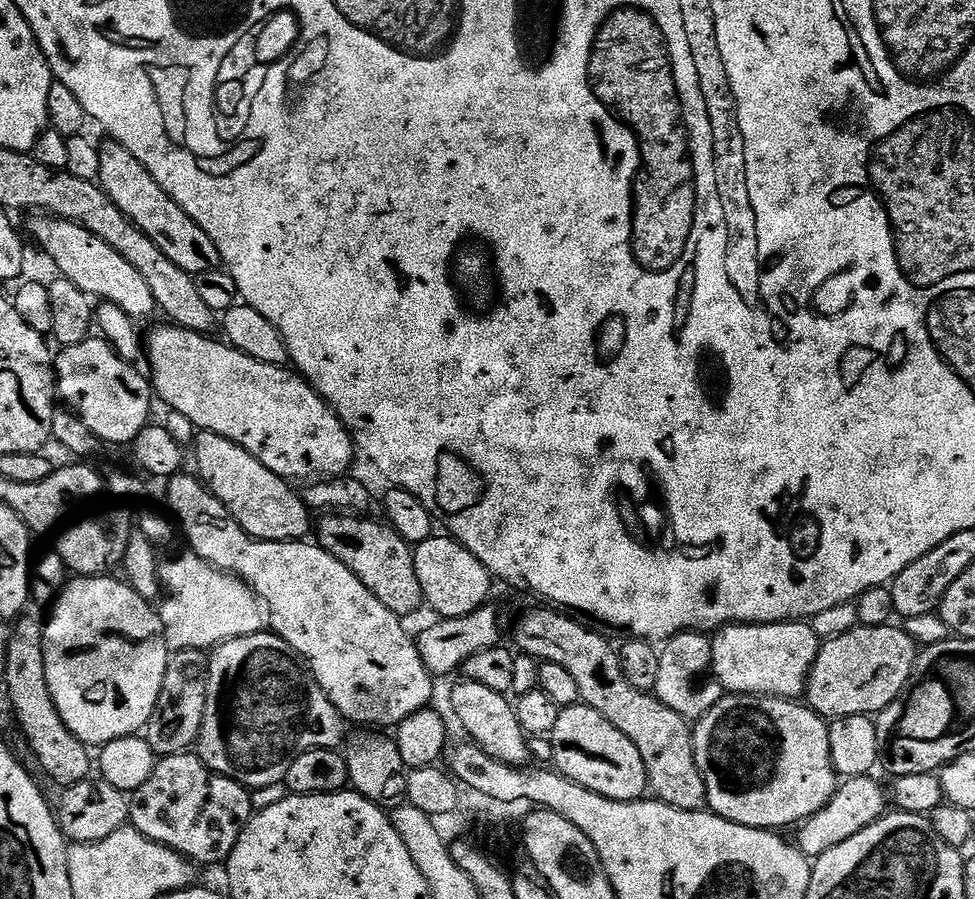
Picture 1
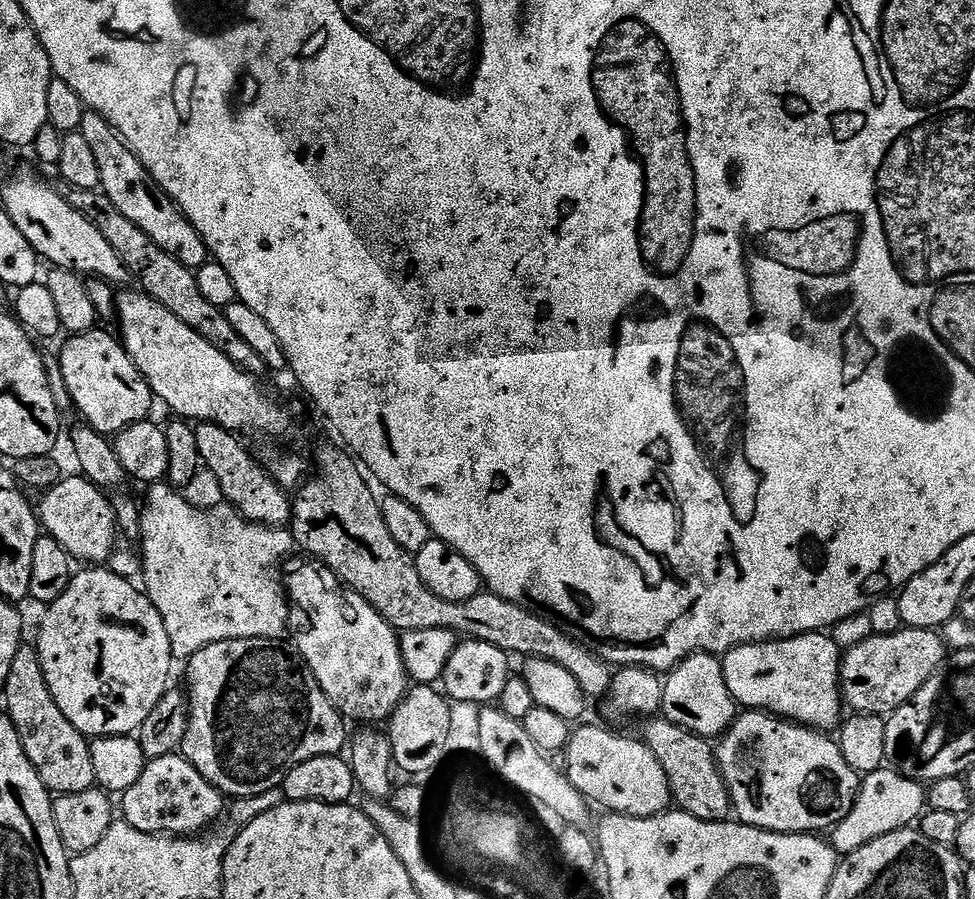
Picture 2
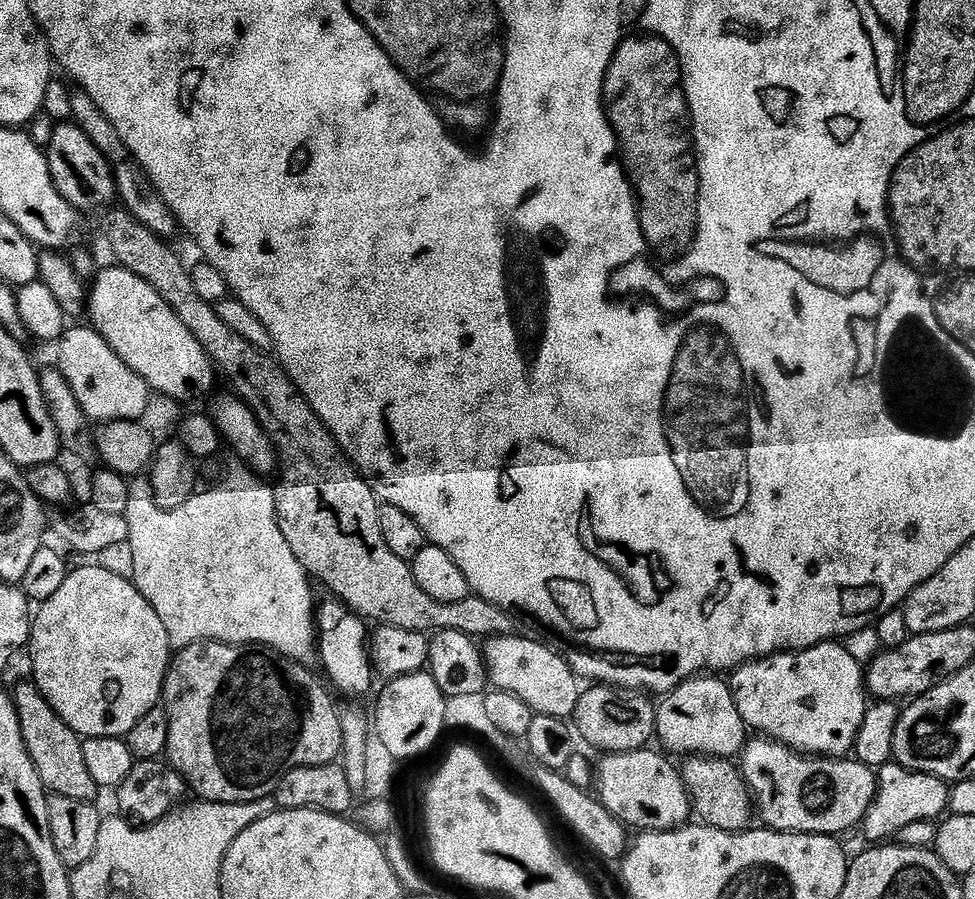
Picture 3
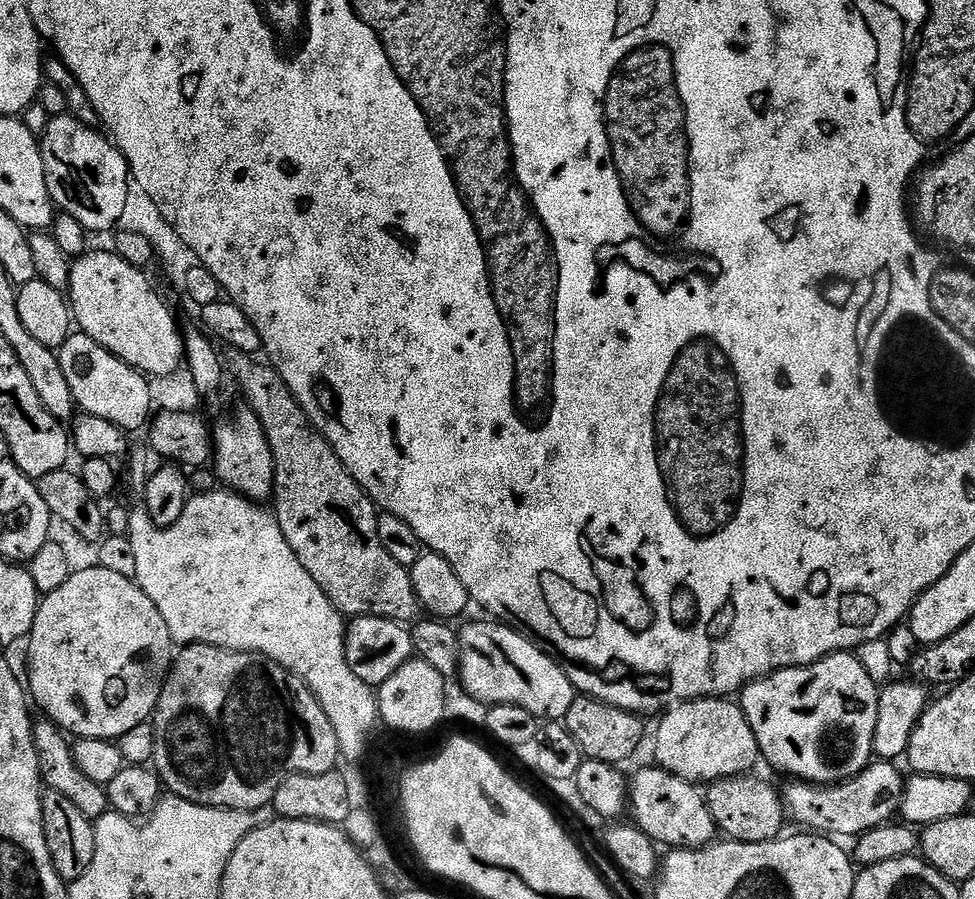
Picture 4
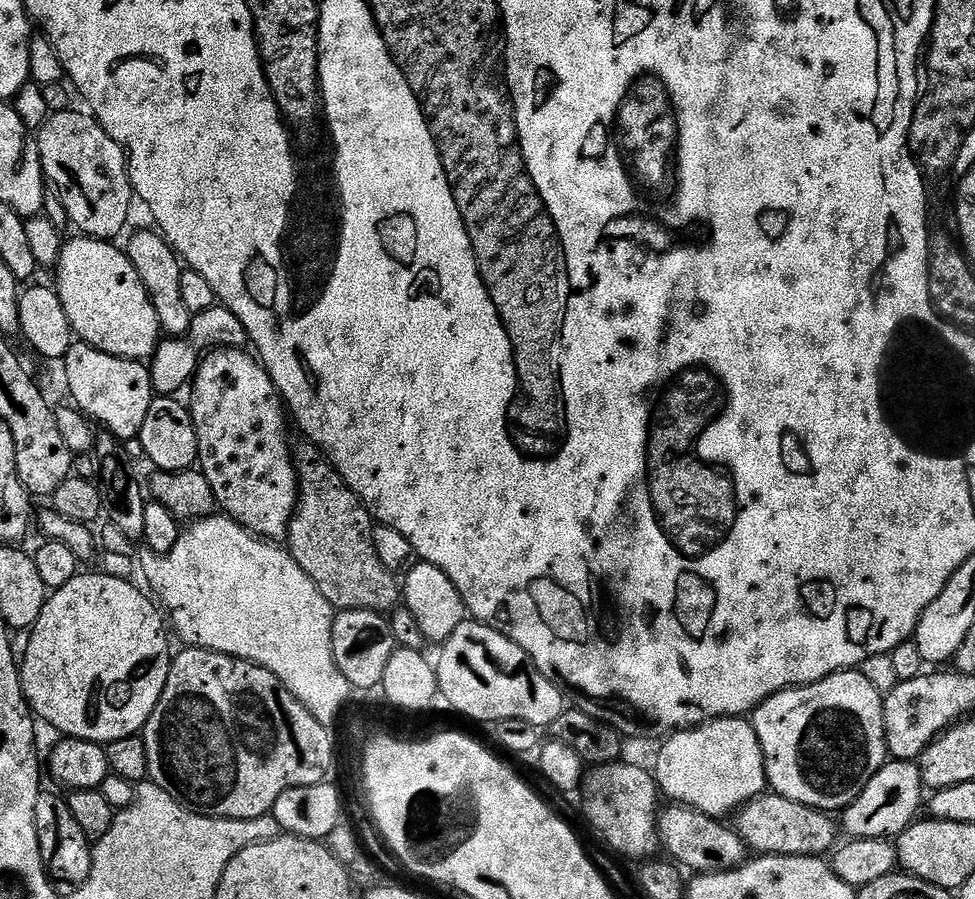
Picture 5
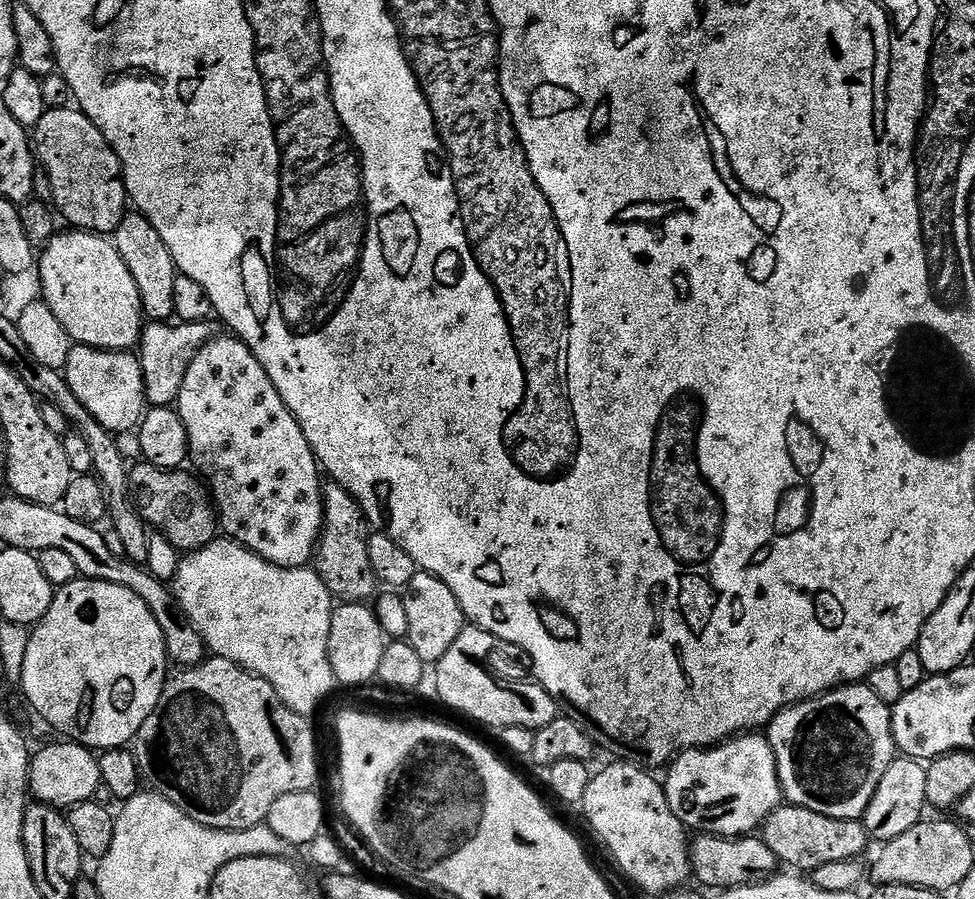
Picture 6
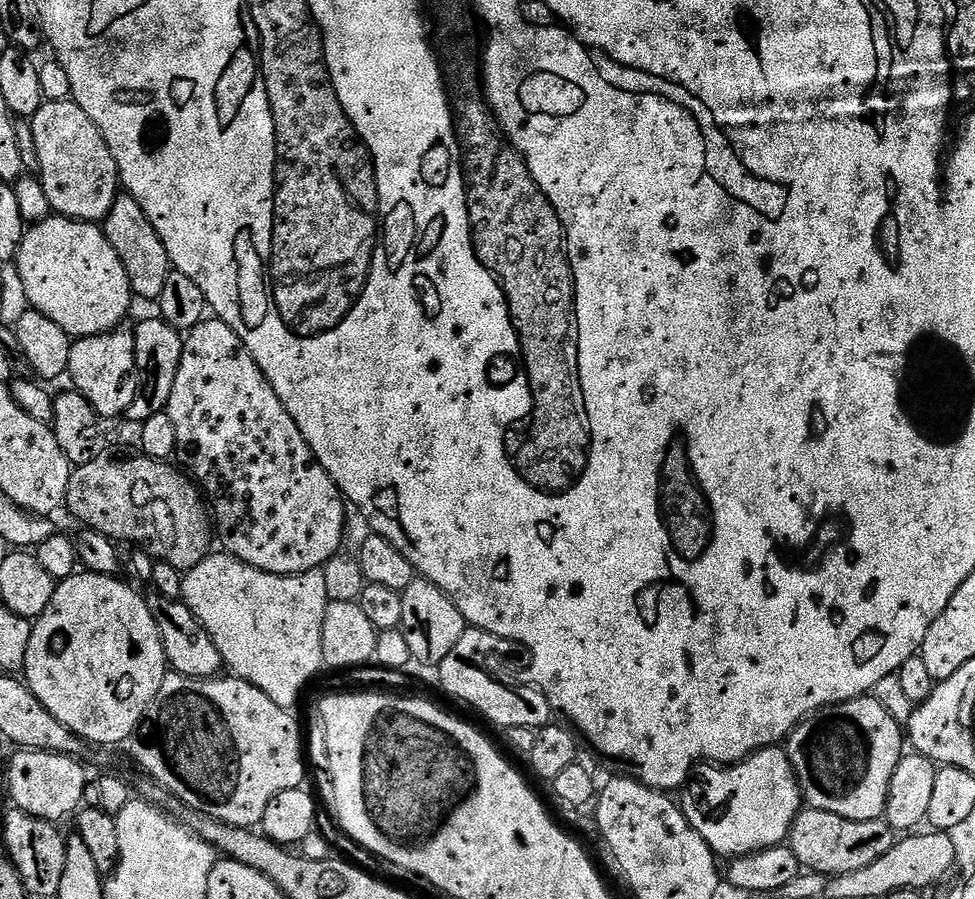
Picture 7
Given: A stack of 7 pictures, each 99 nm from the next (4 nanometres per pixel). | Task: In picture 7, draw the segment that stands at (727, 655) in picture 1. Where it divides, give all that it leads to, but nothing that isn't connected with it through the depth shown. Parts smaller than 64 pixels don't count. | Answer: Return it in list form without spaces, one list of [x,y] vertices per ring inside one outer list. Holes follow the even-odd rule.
[[[871,695],[847,700],[835,710],[825,711],[822,718],[803,720],[786,741],[788,761],[796,775],[803,803],[808,808],[858,822],[879,820],[885,815],[890,782],[894,770],[901,762],[905,751],[903,748],[906,748],[906,740],[902,735],[901,725]]]

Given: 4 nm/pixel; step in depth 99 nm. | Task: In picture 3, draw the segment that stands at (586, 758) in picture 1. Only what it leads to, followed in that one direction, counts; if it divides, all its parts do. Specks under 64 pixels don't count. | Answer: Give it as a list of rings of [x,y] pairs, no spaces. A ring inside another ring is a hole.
[[[653,750],[614,752],[603,757],[594,772],[598,777],[594,792],[600,803],[621,823],[636,832],[668,832],[683,827],[692,818],[692,801],[684,789],[679,767]]]

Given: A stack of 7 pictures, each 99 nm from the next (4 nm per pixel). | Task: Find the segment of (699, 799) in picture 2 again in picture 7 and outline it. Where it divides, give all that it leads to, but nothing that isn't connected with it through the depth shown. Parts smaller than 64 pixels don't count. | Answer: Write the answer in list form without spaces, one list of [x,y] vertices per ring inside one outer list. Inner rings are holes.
[[[808,808],[796,815],[796,821],[788,831],[786,844],[801,869],[825,878],[833,878],[854,874],[877,862],[897,841],[897,833],[883,819],[858,822],[840,819],[816,808]]]

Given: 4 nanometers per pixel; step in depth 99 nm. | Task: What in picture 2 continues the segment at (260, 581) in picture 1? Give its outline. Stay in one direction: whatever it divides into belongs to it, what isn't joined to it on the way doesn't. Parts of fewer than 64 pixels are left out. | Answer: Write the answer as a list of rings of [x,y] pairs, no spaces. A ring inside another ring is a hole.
[[[300,560],[287,561],[288,573],[282,576],[282,587],[291,603],[296,604],[302,611],[308,615],[308,629],[300,636],[300,648],[298,647],[299,655],[302,657],[308,669],[314,674],[316,681],[322,686],[322,690],[326,694],[326,698],[330,698],[330,702],[335,708],[340,711],[341,716],[347,718],[349,721],[358,721],[364,726],[376,726],[381,722],[387,721],[391,717],[392,711],[399,706],[400,699],[403,698],[404,693],[408,691],[410,687],[410,681],[408,679],[408,671],[404,668],[402,662],[402,654],[400,653],[400,637],[395,628],[391,628],[389,624],[384,621],[382,614],[378,614],[378,610],[374,610],[374,606],[370,606],[370,602],[366,602],[366,598],[362,598],[357,592],[346,590],[344,585],[340,583],[340,579],[335,576],[330,569],[321,567],[319,563],[307,562],[303,564]]]

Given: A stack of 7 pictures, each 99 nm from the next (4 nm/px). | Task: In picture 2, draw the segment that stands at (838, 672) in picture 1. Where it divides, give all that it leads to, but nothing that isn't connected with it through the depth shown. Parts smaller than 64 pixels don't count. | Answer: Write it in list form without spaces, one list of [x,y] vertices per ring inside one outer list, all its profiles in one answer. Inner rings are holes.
[[[907,626],[894,634],[877,636],[873,634],[858,646],[847,649],[840,661],[840,694],[845,705],[852,707],[851,711],[866,716],[889,717],[897,712],[906,702],[918,694],[918,690],[931,676],[940,669],[946,659],[946,645],[943,635],[930,628],[909,628]]]

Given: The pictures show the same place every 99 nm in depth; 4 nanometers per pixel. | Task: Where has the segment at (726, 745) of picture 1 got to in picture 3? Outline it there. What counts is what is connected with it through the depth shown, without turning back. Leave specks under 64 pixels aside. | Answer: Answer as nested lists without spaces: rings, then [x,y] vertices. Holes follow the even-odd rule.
[[[752,738],[738,757],[738,767],[752,791],[755,811],[773,832],[806,832],[810,836],[839,837],[852,827],[863,825],[864,816],[876,802],[877,773],[855,758],[810,756],[787,748],[771,738]]]

